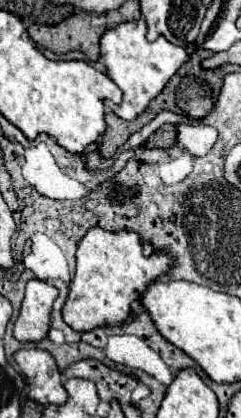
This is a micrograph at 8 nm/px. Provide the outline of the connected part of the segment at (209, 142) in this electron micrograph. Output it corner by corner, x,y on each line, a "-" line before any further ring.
177,125
177,143
195,157
207,155
215,145
217,137
217,129
209,125

